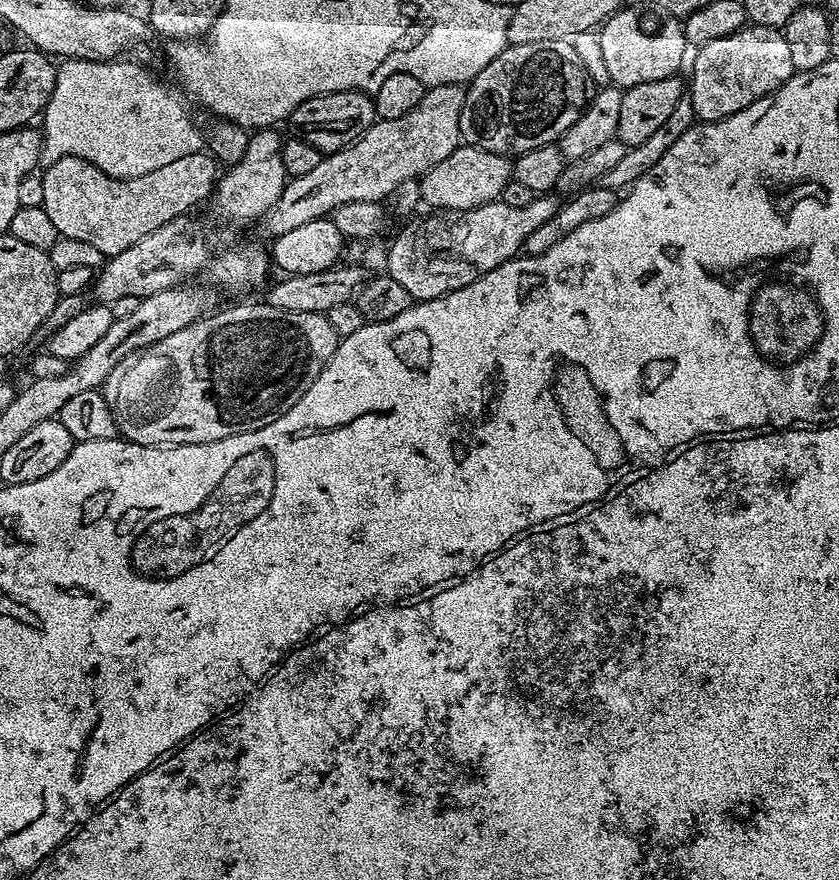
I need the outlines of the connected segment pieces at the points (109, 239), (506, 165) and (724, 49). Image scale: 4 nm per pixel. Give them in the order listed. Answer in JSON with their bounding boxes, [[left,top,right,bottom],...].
[[40,150,218,257],[418,146,513,210],[686,23,794,122]]

